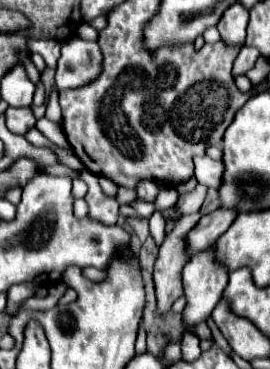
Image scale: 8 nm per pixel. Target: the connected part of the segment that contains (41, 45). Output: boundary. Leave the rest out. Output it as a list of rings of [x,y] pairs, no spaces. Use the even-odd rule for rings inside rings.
[[[27,39],[27,49],[31,53],[39,53],[45,59],[47,67],[53,67],[53,69],[59,59],[59,47],[61,43],[55,39]]]

